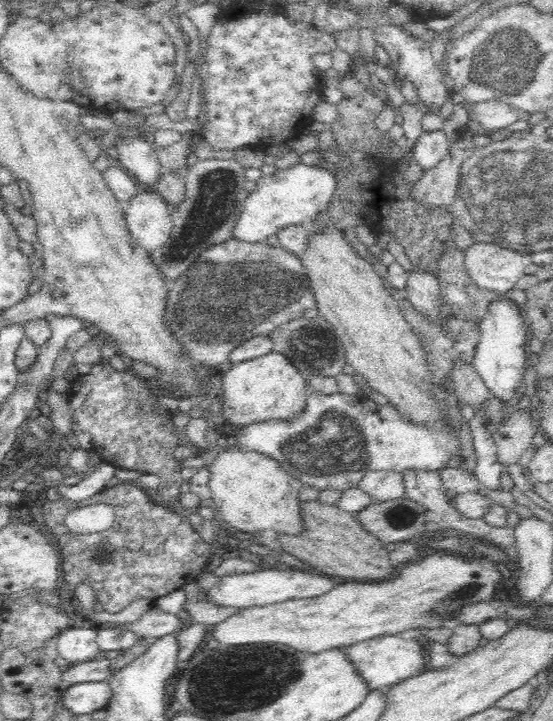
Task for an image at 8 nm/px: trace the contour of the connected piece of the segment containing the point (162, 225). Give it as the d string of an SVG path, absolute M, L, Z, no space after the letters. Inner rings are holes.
M140 190L124 206L124 220L132 241L148 253L162 247L172 231L171 211L154 190Z

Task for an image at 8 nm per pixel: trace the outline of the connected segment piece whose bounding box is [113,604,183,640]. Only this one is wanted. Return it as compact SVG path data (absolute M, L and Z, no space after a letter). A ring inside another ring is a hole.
M154 604L139 620L132 624L114 624L114 628L128 628L140 638L160 639L177 632L183 620L181 614L168 613L163 605Z

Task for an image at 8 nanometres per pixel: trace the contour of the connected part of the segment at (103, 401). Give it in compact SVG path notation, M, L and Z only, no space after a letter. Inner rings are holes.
M106 361L91 368L86 376L74 378L66 392L72 409L72 422L90 436L91 450L102 462L160 477L161 493L157 499L167 507L178 509L178 496L187 491L187 481L180 477L184 466L172 455L182 444L170 414L151 410L156 396L150 392L147 380L131 371L117 372Z

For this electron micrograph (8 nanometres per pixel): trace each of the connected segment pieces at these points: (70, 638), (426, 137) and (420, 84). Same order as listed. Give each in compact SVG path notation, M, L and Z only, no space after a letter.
M68 627L58 636L58 657L71 664L78 664L99 658L97 632L91 628Z
M443 130L422 132L415 145L414 160L424 172L436 168L448 155L450 146Z
M380 25L372 29L373 40L382 46L390 56L390 69L397 77L406 77L415 86L418 96L418 105L440 109L450 97L445 89L443 79L445 71L438 67L432 59L430 44L418 37L412 36L404 27L396 25Z

